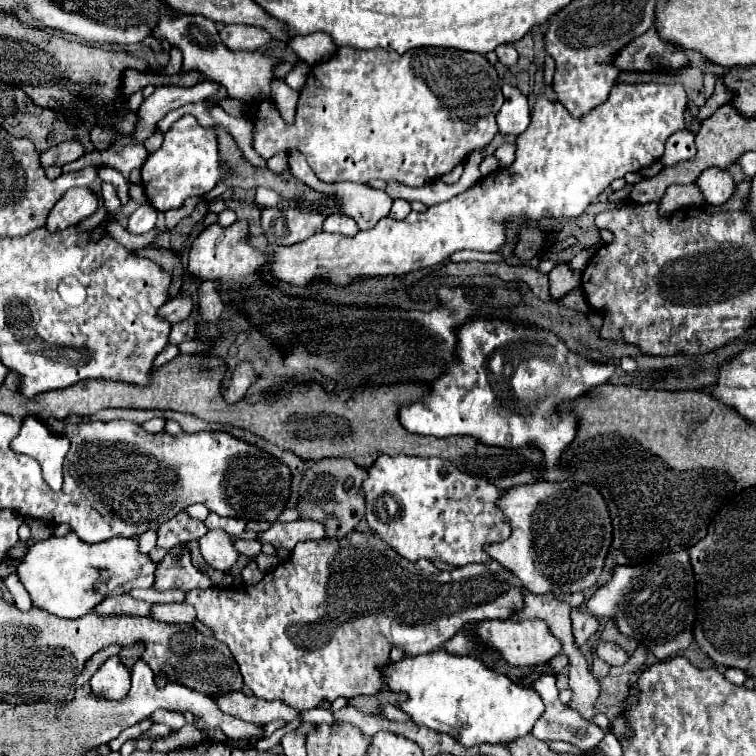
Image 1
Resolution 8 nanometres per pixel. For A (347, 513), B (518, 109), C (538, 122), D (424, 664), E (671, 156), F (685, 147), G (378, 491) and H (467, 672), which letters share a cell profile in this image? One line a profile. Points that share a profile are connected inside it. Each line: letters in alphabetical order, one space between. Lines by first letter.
A
B
C
D H
E F
G

